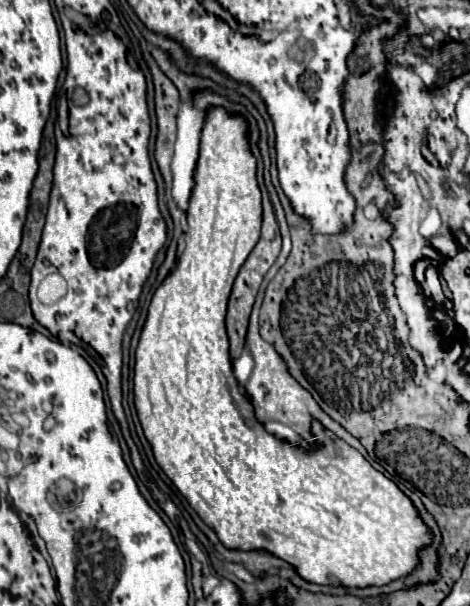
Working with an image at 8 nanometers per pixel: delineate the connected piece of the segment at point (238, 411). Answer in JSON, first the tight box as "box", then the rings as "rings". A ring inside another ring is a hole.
{"box":[134,108,432,588],"rings":[[[212,108],[206,114],[202,136],[200,136],[200,158],[196,166],[196,186],[192,190],[190,206],[188,206],[188,230],[186,230],[186,248],[182,256],[178,258],[174,270],[168,274],[168,278],[162,282],[162,286],[156,290],[152,304],[148,308],[148,318],[140,336],[140,344],[136,350],[136,376],[134,376],[134,402],[140,416],[140,424],[144,428],[144,434],[148,442],[152,444],[156,462],[166,472],[166,476],[174,482],[174,486],[180,490],[180,494],[188,500],[188,504],[196,510],[196,514],[204,520],[206,526],[210,526],[220,542],[230,550],[264,550],[296,568],[296,572],[312,584],[320,586],[346,586],[346,588],[368,588],[368,586],[384,586],[392,580],[406,578],[410,572],[414,572],[420,564],[420,550],[432,544],[432,530],[424,524],[424,520],[418,514],[418,508],[412,504],[412,500],[382,472],[372,468],[372,464],[352,446],[346,446],[346,442],[338,442],[338,438],[330,438],[326,430],[318,430],[314,426],[314,434],[318,434],[320,446],[312,446],[312,450],[302,452],[294,448],[288,442],[282,442],[268,434],[264,426],[254,418],[254,408],[250,404],[250,398],[240,390],[234,372],[232,372],[232,360],[230,360],[230,346],[228,346],[228,334],[224,326],[226,318],[226,304],[228,296],[234,284],[234,278],[248,258],[250,250],[258,242],[260,224],[262,224],[262,202],[260,202],[260,188],[256,182],[256,160],[248,146],[248,126],[242,116],[230,116],[224,108]]]}

